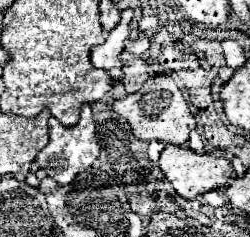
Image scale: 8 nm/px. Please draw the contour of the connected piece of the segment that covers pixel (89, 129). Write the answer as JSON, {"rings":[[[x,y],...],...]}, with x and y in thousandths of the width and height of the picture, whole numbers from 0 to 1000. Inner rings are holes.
{"rings":[[[352,435],[328,443],[320,511],[296,536],[256,536],[224,494],[192,502],[192,536],[200,536],[200,595],[176,620],[176,637],[144,662],[144,679],[152,679],[152,696],[168,713],[184,713],[184,730],[224,772],[264,781],[320,722],[352,713],[376,688],[376,671],[392,662],[392,646],[400,646],[400,612],[392,612],[392,586],[384,586],[384,519],[376,519],[376,494],[368,494],[368,451]]]}

